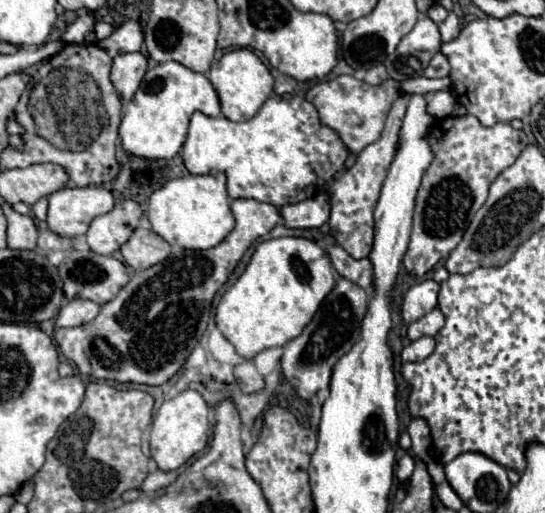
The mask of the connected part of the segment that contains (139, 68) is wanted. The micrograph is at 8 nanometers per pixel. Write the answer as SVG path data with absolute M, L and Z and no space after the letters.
M120 53L114 57L110 79L122 97L122 101L130 101L136 93L138 85L142 83L142 77L148 69L148 59L138 53Z

